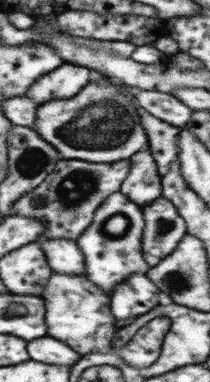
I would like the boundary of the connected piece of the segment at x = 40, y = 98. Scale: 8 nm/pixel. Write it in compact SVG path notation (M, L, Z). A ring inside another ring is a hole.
M64 62L33 82L27 88L26 96L38 106L53 99L69 99L90 82L89 71L88 67Z

